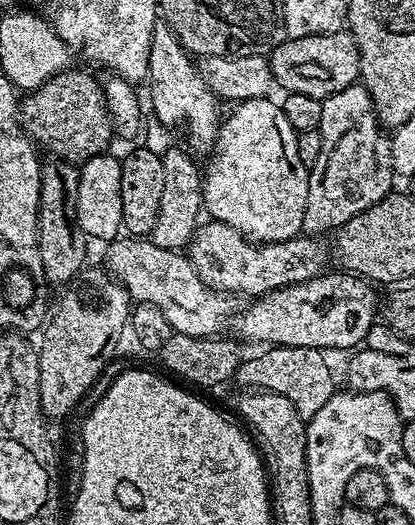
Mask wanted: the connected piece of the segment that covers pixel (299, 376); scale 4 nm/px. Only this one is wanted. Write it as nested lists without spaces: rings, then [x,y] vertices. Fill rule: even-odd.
[[[267,347],[259,356],[248,355],[241,361],[236,373],[236,380],[246,390],[261,390],[284,394],[292,406],[303,418],[309,418],[332,398],[336,391],[334,385],[334,372],[326,361],[327,353],[316,348],[279,348]]]

